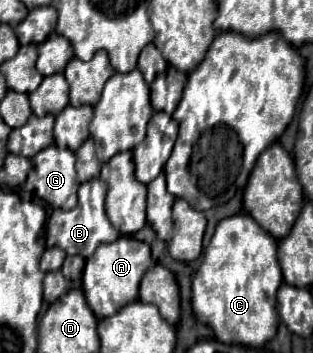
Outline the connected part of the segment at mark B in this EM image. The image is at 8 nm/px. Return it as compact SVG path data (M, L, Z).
M92 179L90 183L82 183L78 189L78 205L70 211L64 209L54 209L48 225L46 225L46 233L48 233L48 247L60 247L64 249L68 255L82 255L82 257L90 257L98 245L102 243L112 243L120 237L120 231L116 227L112 227L112 223L106 219L106 209L102 199L106 197L107 186L102 183L102 179Z

